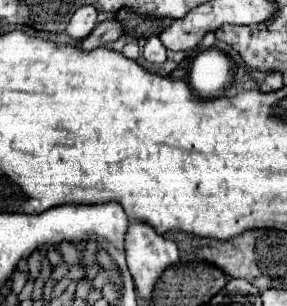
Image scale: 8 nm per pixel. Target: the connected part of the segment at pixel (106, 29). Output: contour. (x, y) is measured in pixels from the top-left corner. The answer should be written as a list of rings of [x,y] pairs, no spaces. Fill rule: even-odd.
[[[105,20],[105,22],[101,22],[101,24],[97,24],[95,30],[93,30],[87,38],[79,40],[79,42],[75,44],[75,48],[87,52],[87,50],[99,48],[99,46],[105,46],[105,44],[117,40],[121,34],[123,34],[123,30],[121,30],[121,24],[119,24],[117,20]]]

